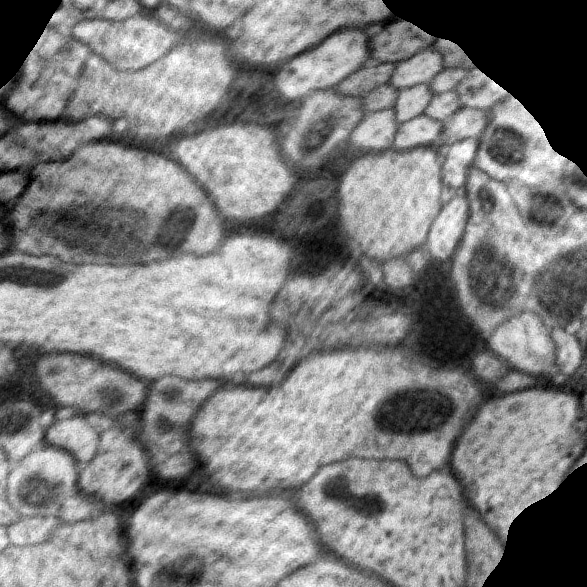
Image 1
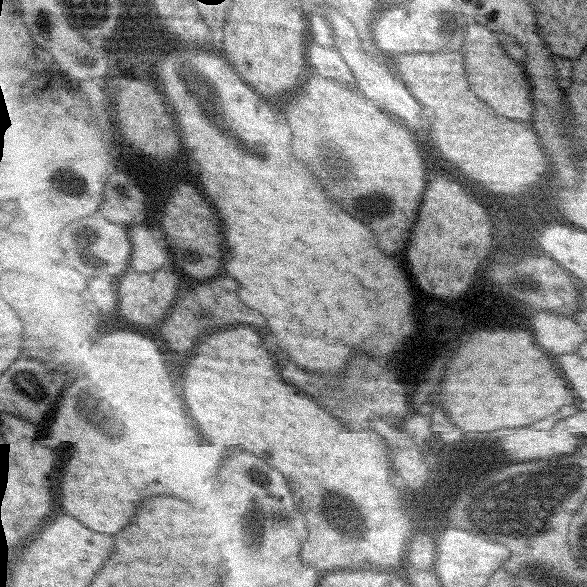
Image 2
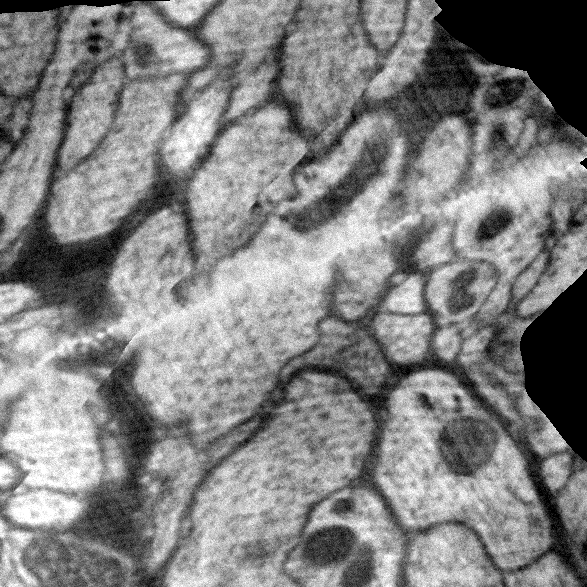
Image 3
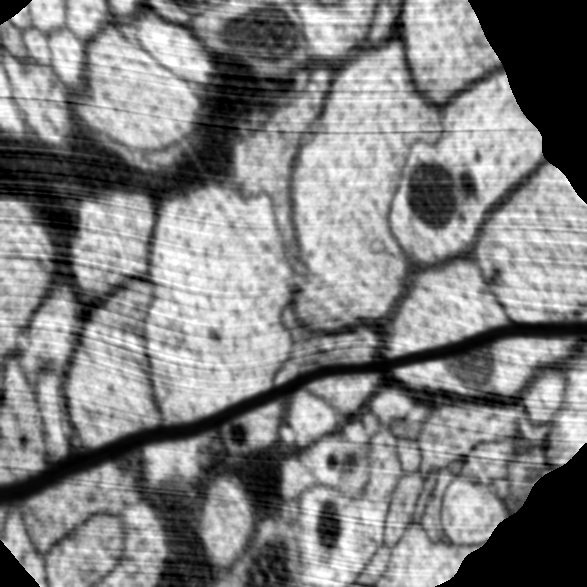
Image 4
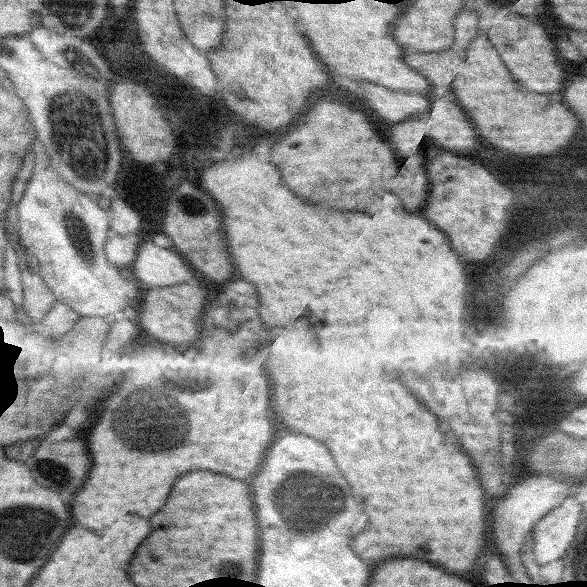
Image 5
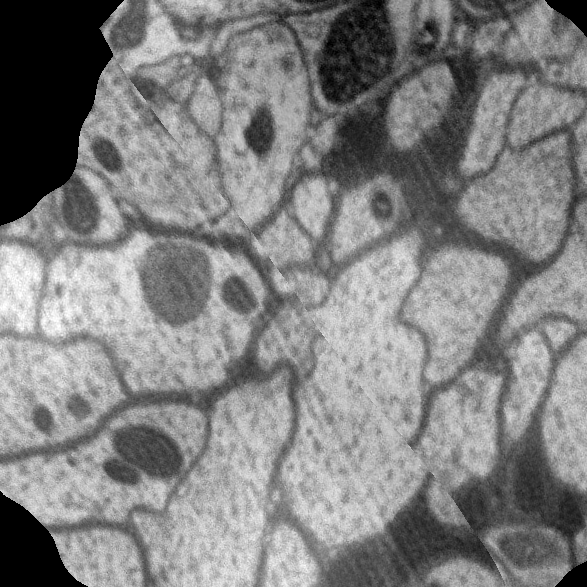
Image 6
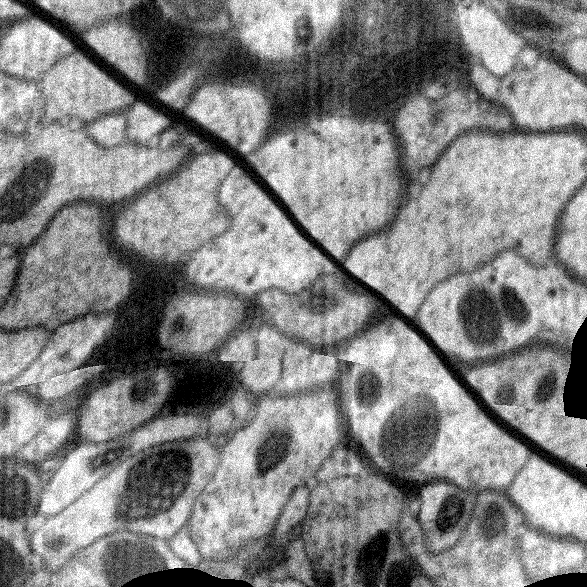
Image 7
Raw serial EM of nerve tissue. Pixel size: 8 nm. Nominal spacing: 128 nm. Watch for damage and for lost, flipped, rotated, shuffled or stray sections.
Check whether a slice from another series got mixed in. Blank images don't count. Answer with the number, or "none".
none

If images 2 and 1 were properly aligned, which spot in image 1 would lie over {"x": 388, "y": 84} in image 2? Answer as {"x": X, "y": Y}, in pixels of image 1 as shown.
{"x": 85, "y": 132}

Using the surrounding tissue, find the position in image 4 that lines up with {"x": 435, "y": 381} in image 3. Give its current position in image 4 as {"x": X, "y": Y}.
{"x": 410, "y": 372}

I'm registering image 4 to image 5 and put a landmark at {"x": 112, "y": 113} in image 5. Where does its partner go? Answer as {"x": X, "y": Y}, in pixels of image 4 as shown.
{"x": 238, "y": 540}

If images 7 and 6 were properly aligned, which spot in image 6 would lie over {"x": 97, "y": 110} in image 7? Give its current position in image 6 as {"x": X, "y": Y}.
{"x": 576, "y": 356}

